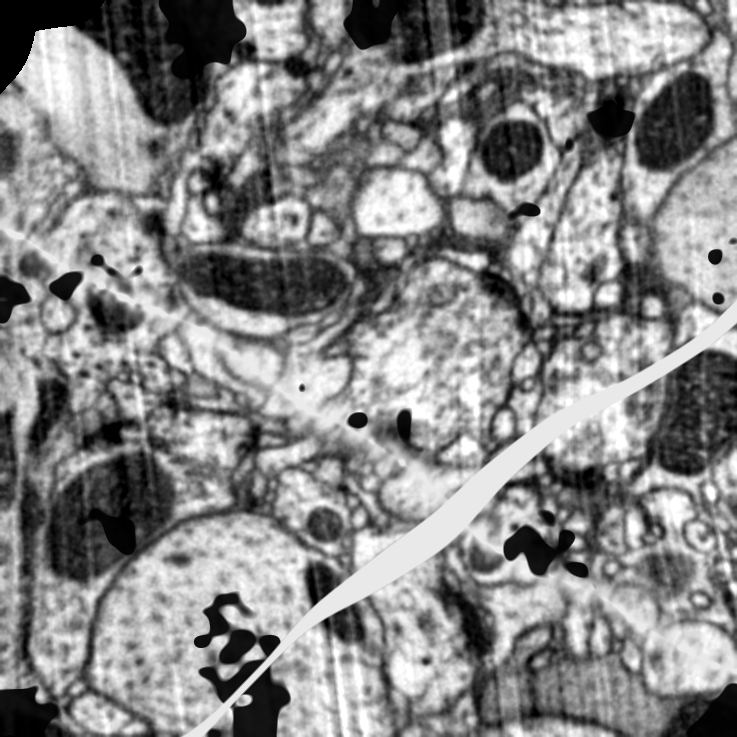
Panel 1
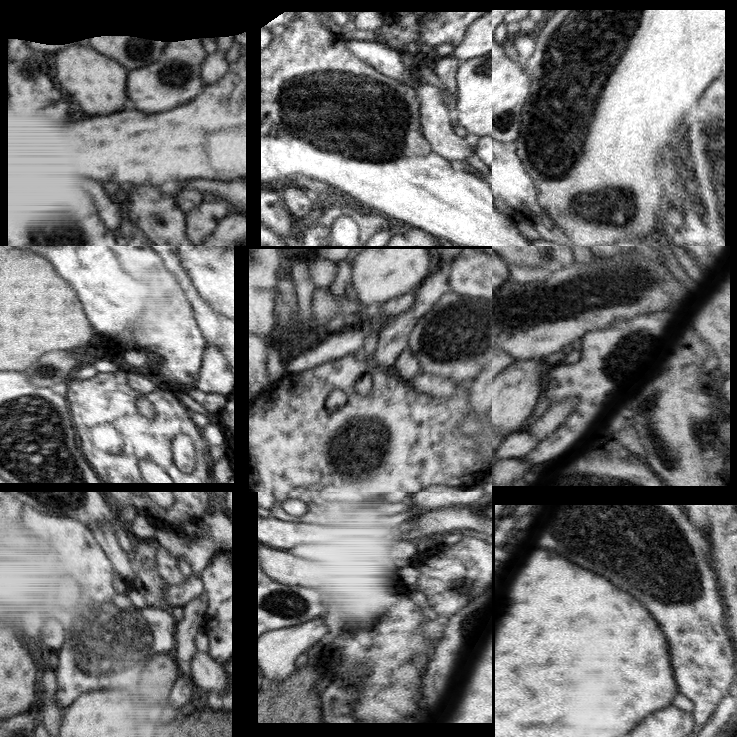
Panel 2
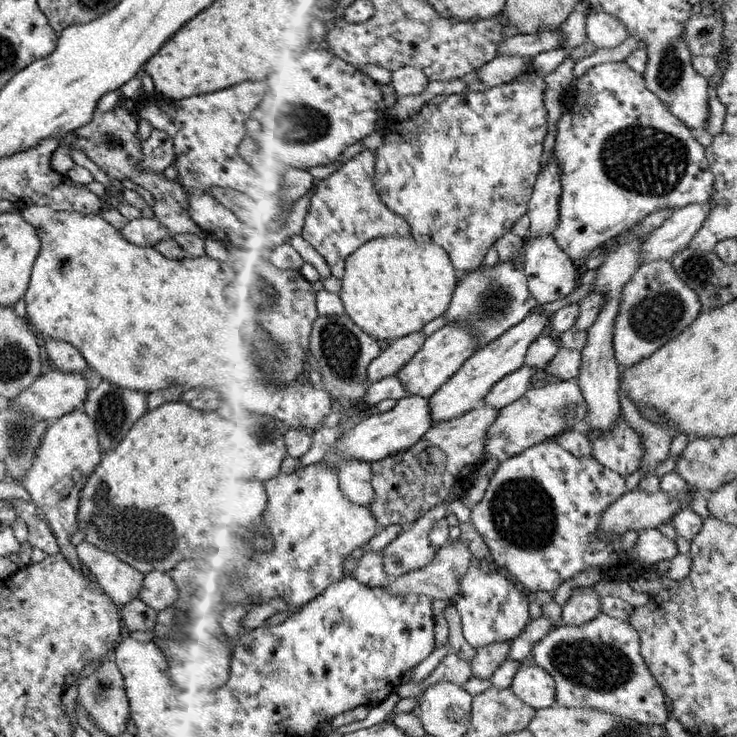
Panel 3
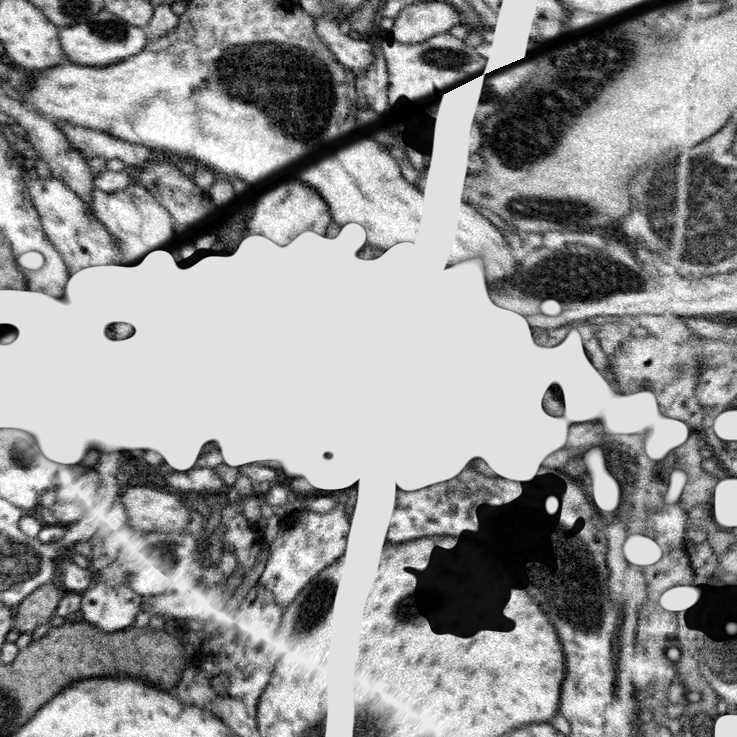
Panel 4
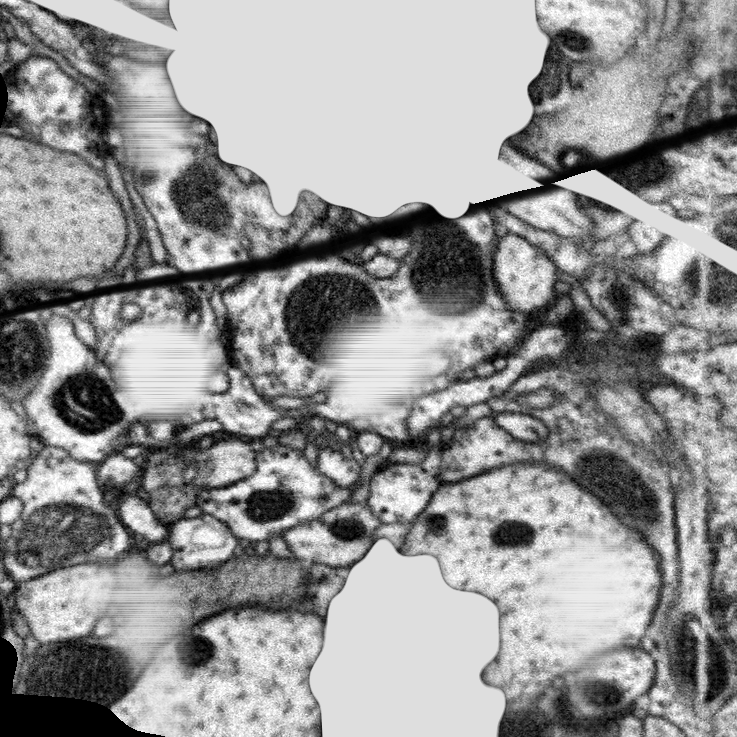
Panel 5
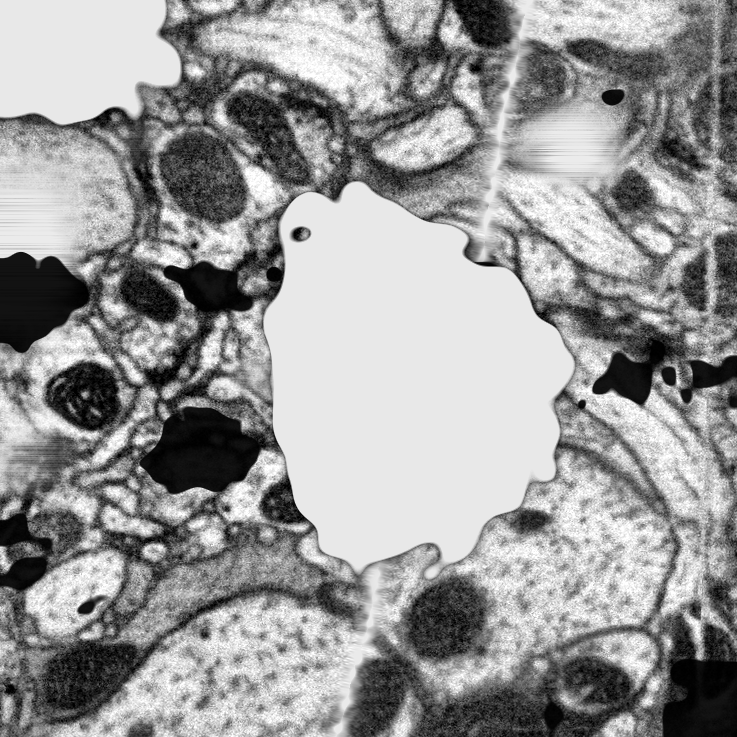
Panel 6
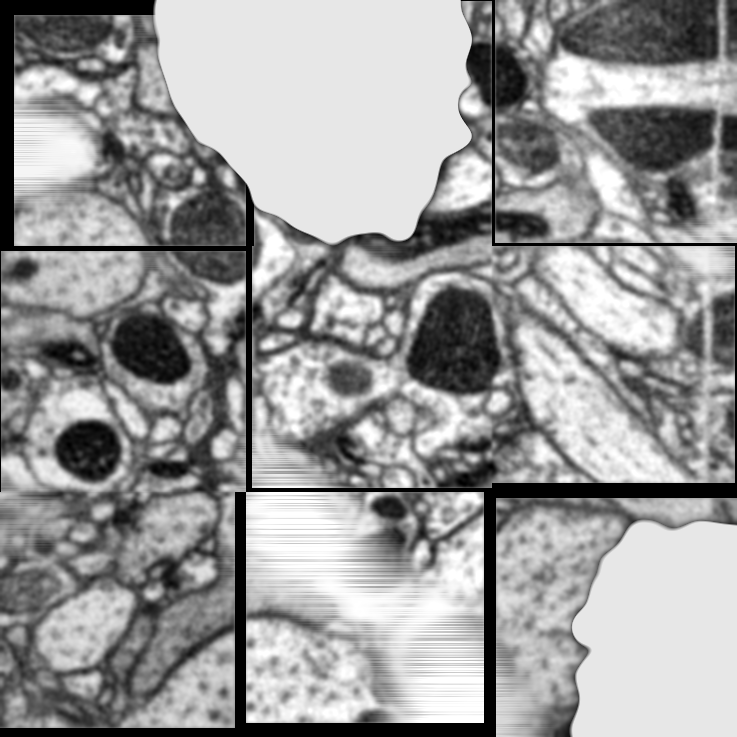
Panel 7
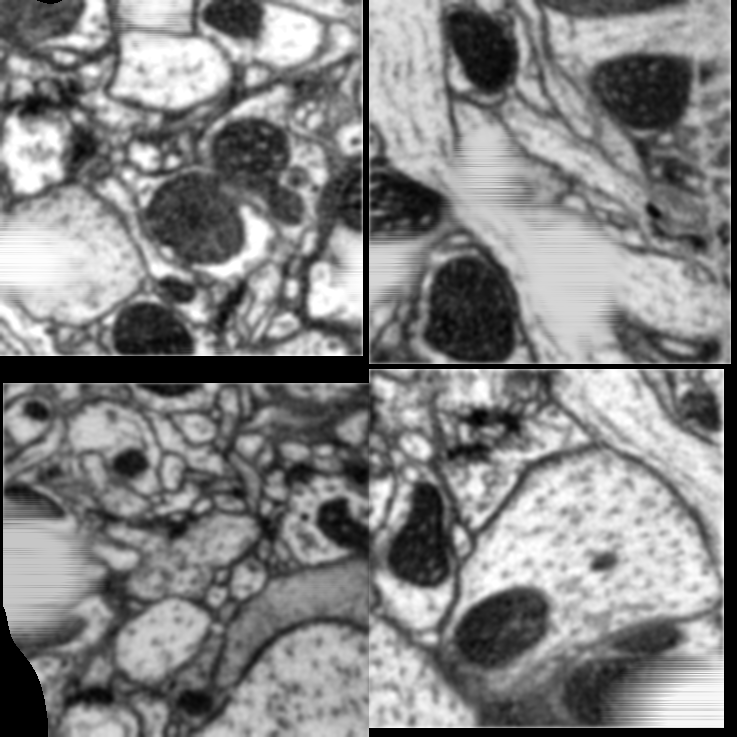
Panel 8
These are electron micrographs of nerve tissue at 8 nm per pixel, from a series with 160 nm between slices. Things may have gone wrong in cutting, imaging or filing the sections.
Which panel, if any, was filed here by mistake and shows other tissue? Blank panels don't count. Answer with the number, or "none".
3

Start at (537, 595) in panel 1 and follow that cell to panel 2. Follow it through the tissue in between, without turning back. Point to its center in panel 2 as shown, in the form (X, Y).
(274, 652)

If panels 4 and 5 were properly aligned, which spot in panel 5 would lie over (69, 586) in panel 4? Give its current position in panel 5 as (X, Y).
(151, 547)

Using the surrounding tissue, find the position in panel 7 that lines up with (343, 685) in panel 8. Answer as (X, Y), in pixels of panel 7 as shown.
(289, 667)

